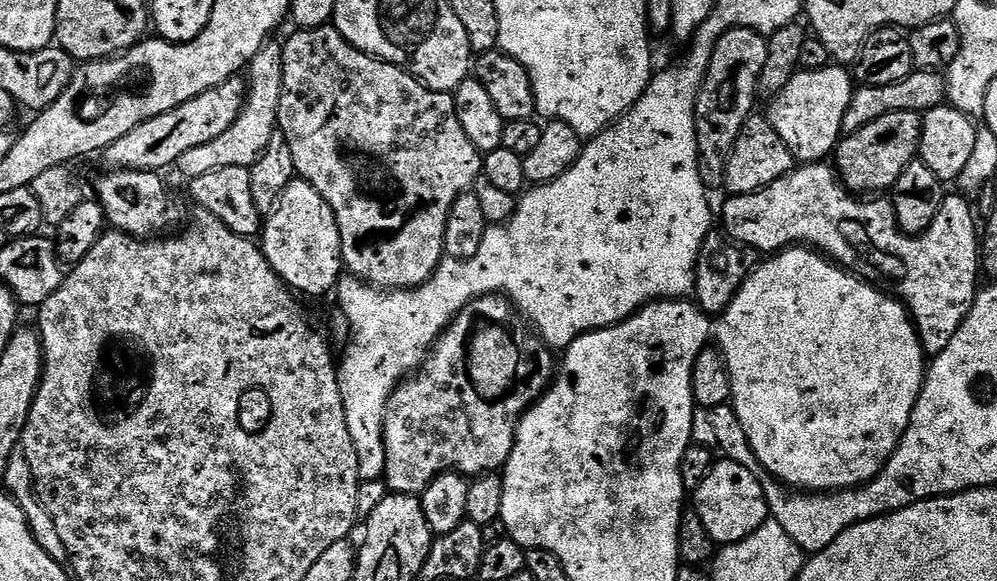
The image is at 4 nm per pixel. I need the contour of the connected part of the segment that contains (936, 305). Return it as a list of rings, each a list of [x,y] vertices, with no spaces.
[[[808,162],[793,167],[791,172],[756,192],[745,196],[729,195],[724,204],[723,231],[729,240],[751,248],[757,254],[775,254],[786,248],[803,246],[827,256],[853,274],[859,273],[869,284],[887,290],[907,308],[920,336],[920,345],[929,357],[942,354],[942,350],[950,346],[950,338],[958,334],[978,291],[978,224],[976,228],[972,208],[964,201],[967,199],[960,194],[945,195],[934,222],[930,222],[930,226],[920,235],[906,236],[897,227],[891,203],[887,199],[857,198],[849,194],[841,186],[833,169],[826,165],[824,162]]]

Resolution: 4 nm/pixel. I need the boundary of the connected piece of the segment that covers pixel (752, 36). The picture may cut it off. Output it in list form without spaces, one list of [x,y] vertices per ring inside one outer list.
[[[731,28],[723,32],[712,48],[706,78],[696,99],[696,161],[698,178],[705,189],[720,188],[724,183],[724,168],[728,155],[738,138],[738,130],[753,115],[752,103],[757,103],[756,83],[766,62],[768,42],[752,28]]]

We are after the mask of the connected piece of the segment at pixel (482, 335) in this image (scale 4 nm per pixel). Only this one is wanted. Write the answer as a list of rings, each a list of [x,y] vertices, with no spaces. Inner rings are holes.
[[[483,296],[468,303],[449,322],[442,335],[437,338],[431,352],[424,357],[424,363],[420,365],[418,371],[397,384],[392,396],[388,399],[388,405],[384,410],[385,462],[382,477],[387,491],[389,493],[406,494],[407,496],[419,496],[426,490],[426,486],[430,486],[430,482],[434,482],[434,478],[438,478],[443,472],[458,472],[465,478],[499,473],[503,469],[504,463],[510,458],[510,450],[514,446],[514,438],[516,437],[516,426],[520,423],[521,416],[544,395],[554,375],[554,360],[552,364],[551,355],[553,356],[553,353],[529,331],[525,321],[521,319],[516,309],[503,296]]]

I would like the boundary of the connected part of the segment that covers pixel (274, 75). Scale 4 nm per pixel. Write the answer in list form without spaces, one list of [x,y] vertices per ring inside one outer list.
[[[269,42],[252,59],[246,69],[246,99],[235,122],[224,134],[218,134],[214,142],[206,142],[206,146],[194,146],[194,150],[186,150],[182,158],[175,163],[184,178],[193,180],[198,174],[206,174],[209,170],[222,170],[222,166],[242,166],[251,168],[263,152],[268,149],[270,138],[278,131],[278,106],[282,98],[282,48],[279,43]]]

